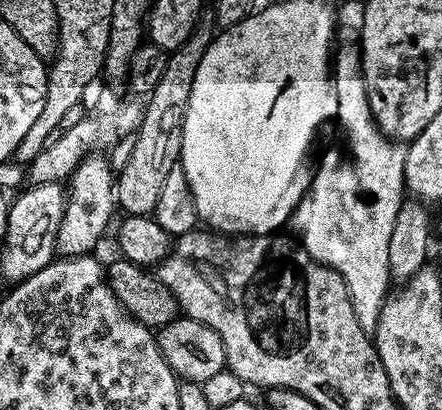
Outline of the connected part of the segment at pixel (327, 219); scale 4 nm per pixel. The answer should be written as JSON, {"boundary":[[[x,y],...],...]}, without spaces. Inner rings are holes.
{"boundary":[[[354,42],[341,47],[332,56],[332,75],[338,103],[336,125],[346,139],[346,152],[330,148],[319,164],[317,161],[310,188],[291,214],[288,228],[312,258],[344,278],[357,321],[366,333],[373,334],[382,303],[392,288],[388,242],[404,199],[406,148],[385,139],[374,124],[362,77],[361,47]]]}

